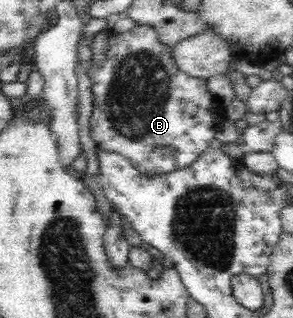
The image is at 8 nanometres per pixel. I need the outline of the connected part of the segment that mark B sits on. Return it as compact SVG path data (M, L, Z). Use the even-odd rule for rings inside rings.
M135 25L124 33L116 33L106 40L100 63L86 64L91 81L93 110L89 120L89 136L96 148L120 154L145 176L165 175L193 164L209 147L214 134L227 119L224 113L213 115L217 98L206 87L206 79L189 76L175 64L171 47L163 44L156 28Z

